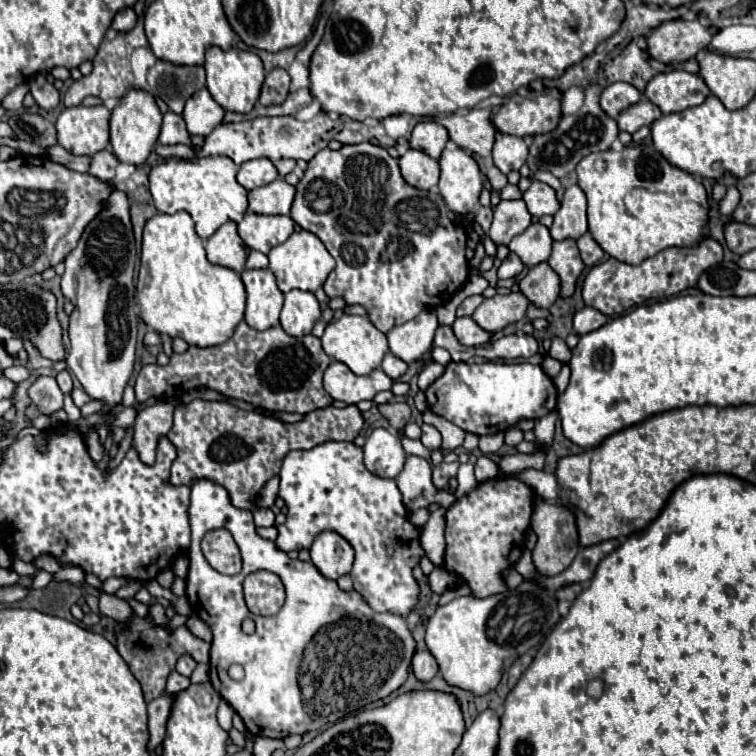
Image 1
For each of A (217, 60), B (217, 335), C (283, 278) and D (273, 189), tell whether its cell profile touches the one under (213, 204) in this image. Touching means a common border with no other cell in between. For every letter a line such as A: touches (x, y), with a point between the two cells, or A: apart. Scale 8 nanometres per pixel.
A: apart
B: touches (191, 217)
C: apart
D: touches (247, 200)

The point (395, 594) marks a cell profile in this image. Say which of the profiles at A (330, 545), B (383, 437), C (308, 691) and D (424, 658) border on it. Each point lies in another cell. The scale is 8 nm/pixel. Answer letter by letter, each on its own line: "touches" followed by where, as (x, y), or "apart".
A: touches (343, 539)
B: touches (370, 471)
C: touches (363, 600)
D: apart

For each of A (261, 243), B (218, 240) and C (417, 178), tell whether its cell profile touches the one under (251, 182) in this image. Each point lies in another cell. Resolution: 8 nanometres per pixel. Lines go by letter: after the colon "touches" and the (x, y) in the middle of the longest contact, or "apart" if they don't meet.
A: apart
B: apart
C: apart

